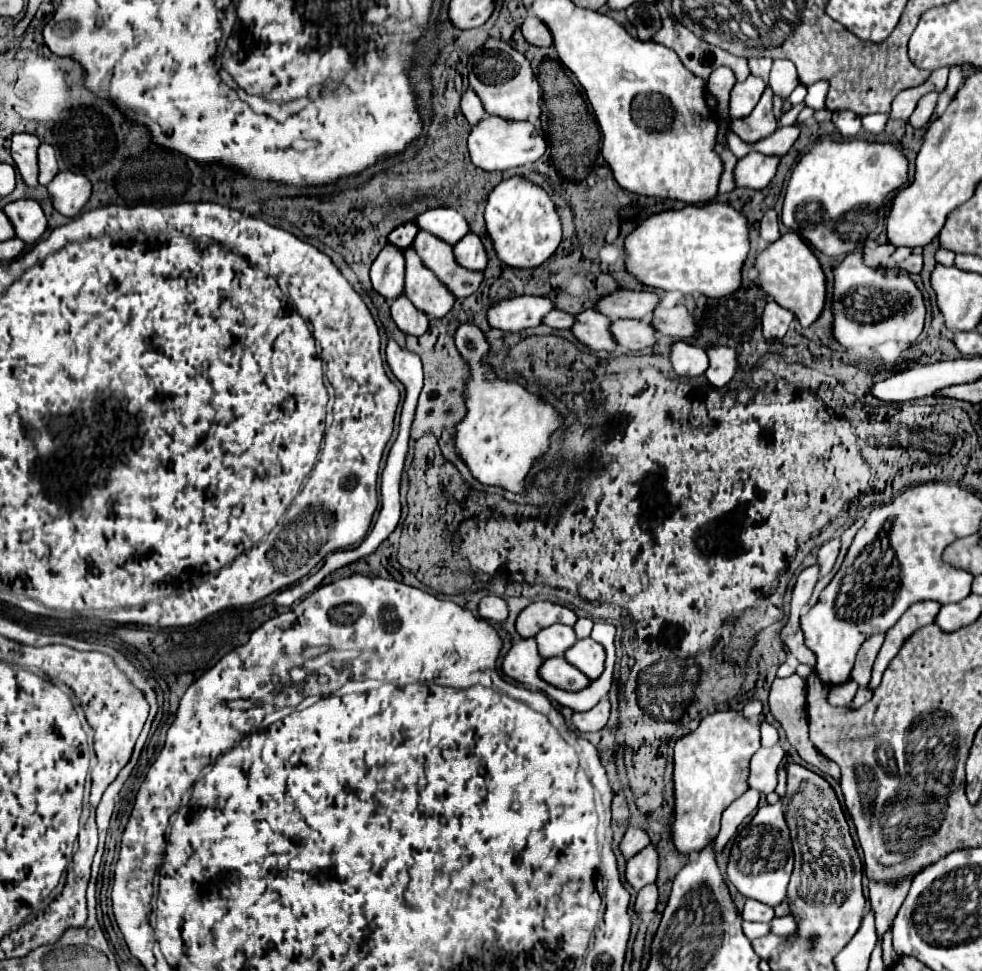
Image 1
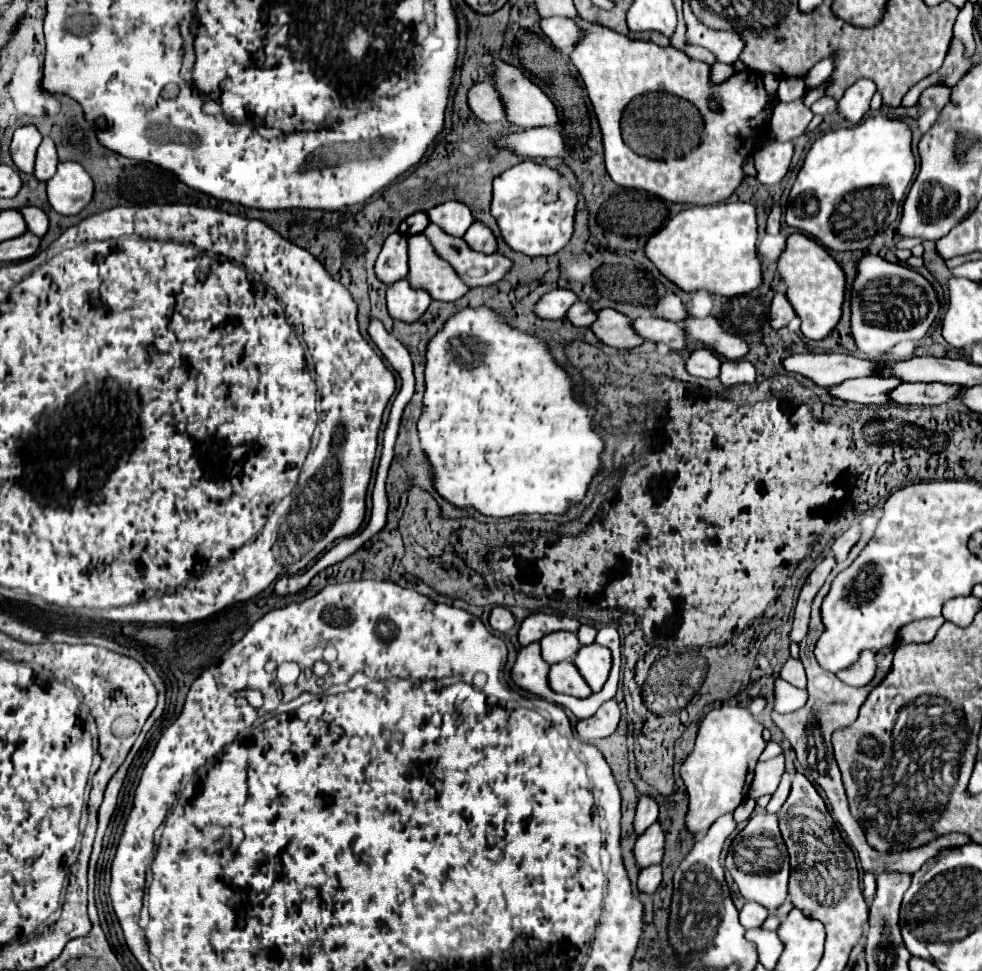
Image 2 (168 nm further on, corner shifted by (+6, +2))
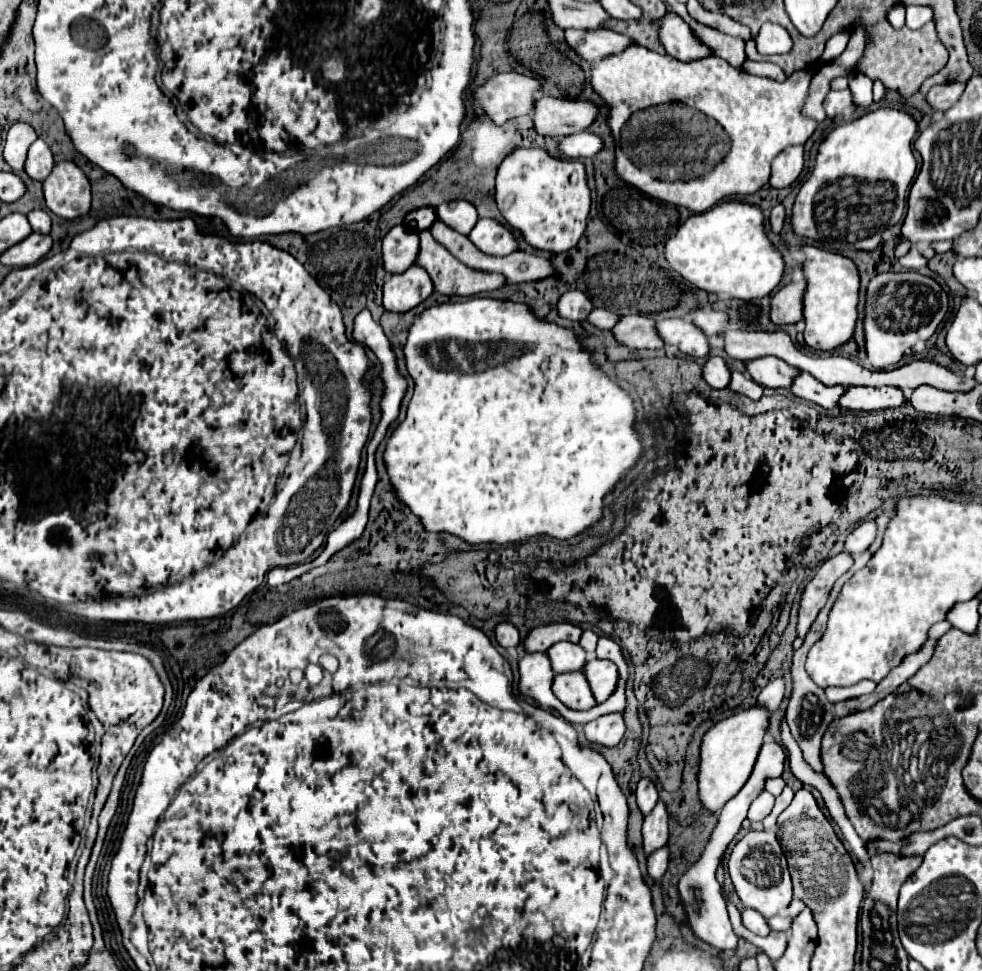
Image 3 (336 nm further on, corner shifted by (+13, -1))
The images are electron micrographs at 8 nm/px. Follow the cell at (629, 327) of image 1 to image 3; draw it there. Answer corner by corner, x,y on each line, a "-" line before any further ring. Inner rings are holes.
673,318
673,320
661,320
657,322
657,332
667,344
677,346
683,354
689,354
693,358
707,358
709,356
709,338
697,328
693,322

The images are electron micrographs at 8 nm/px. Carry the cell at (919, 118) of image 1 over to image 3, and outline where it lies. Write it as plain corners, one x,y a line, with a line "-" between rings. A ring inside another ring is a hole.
965,82
933,86
927,94
927,100
929,100
931,108
935,108
935,110
949,110
961,98
963,90
965,90

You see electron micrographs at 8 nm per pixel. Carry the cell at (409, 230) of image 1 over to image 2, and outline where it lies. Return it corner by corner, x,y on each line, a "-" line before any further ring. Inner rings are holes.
414,213
414,215
406,217
406,219
400,223
400,227
398,227
398,233
400,233
400,235
406,235
406,237
410,237
410,235
422,233
426,225
428,225
428,217
426,217
424,213

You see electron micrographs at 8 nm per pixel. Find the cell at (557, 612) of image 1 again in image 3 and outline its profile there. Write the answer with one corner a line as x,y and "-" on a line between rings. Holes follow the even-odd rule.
555,622
555,624
545,624
545,626
537,626
529,632
529,636
525,638
525,648
527,652
547,652
553,644
557,642
579,642
583,630
575,624
569,622

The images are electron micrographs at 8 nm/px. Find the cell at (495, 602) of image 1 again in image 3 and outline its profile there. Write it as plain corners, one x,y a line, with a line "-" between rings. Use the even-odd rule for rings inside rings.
501,622
495,628
495,638
497,638
499,646
503,646
503,648
517,648
521,644
519,630
511,622

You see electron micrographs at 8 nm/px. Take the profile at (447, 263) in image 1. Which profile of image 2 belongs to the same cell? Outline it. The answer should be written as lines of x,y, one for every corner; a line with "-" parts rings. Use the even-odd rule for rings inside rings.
430,223
422,233
432,243
436,255
440,259
448,261
452,265
452,269
458,273
458,277
470,289
498,283
512,265
512,261
508,257
504,257
504,255
498,255
498,253
484,255
484,253
472,251
464,243
464,239
446,235
434,223

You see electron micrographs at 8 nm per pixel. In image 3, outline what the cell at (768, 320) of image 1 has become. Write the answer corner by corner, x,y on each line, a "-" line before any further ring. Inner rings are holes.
791,282
783,286
771,298
771,320
777,326
795,324
803,320
803,296
805,296
805,282

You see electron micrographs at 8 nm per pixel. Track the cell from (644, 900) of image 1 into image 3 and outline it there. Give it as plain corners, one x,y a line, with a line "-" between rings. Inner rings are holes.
663,846
661,850
655,850
653,854
649,854
649,860
647,860
647,872
649,872
649,876
651,876
653,880
661,880
661,876
667,872
669,858
671,858
669,846

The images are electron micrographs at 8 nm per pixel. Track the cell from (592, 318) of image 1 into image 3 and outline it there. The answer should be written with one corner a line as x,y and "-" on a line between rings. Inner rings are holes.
623,316
613,328
615,338
627,348
663,348
665,342
655,330
655,320
649,316

